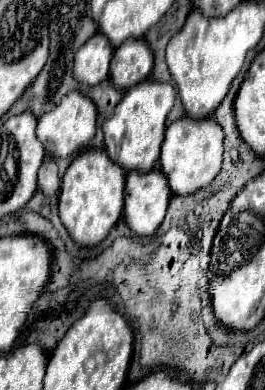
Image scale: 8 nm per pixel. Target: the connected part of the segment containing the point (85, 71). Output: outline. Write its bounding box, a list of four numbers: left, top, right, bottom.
[74,34,112,86]

